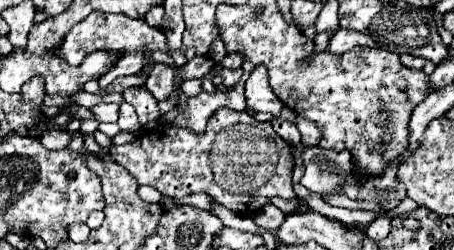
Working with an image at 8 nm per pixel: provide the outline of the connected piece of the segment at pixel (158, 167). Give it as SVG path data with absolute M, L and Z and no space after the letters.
M227 107L213 113L213 117L207 123L205 133L193 133L193 131L183 129L183 127L173 127L173 125L159 123L153 129L145 131L143 137L137 139L135 143L113 147L111 157L119 165L123 165L139 181L139 185L151 185L161 195L169 195L169 197L179 199L179 197L193 195L193 193L207 193L207 195L213 197L213 173L209 173L209 145L213 145L213 137L217 137L217 133L221 133L221 129L225 129L225 125L237 125L237 121L245 121L245 125L253 125L253 123L247 123L247 113L233 111L233 109L227 109Z

